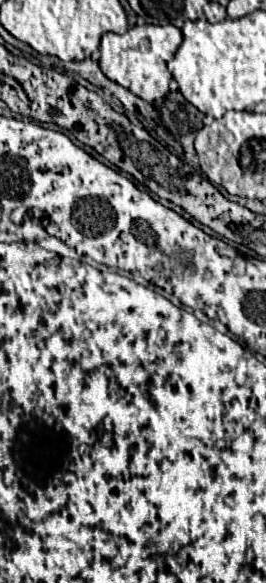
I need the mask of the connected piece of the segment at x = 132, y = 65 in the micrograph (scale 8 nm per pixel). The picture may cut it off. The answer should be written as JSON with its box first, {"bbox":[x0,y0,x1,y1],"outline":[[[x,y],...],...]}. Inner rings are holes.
{"bbox":[99,24,183,103],"outline":[[[153,24],[133,26],[125,34],[107,32],[101,38],[99,66],[109,80],[131,90],[135,96],[154,103],[163,99],[163,96],[169,92],[171,74],[167,70],[167,60],[173,58],[173,54],[181,46],[181,40],[183,40],[181,30],[171,24],[167,24],[167,26],[153,26]]]}

